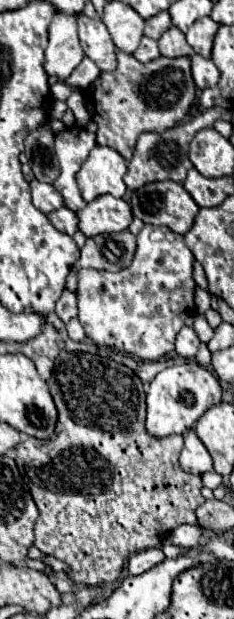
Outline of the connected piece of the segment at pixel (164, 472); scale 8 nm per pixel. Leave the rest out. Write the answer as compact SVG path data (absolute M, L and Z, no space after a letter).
M62 351L48 385L58 407L54 439L36 445L36 439L28 437L16 447L20 475L28 483L40 511L34 525L34 545L42 553L64 561L70 567L68 577L78 585L94 587L114 583L130 553L160 547L162 537L170 529L196 521L196 509L204 503L204 497L200 495L202 477L180 469L178 457L182 451L182 435L152 437L144 429L144 383L126 365L112 357Z

